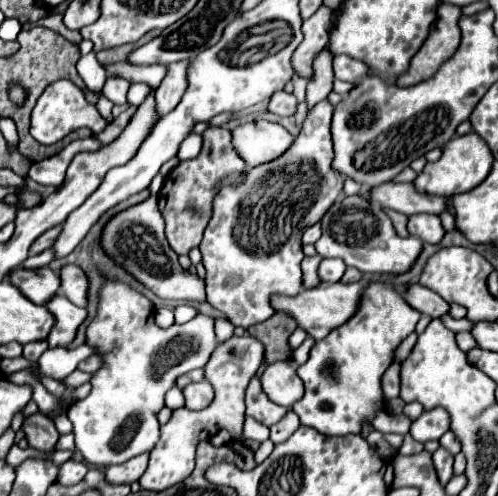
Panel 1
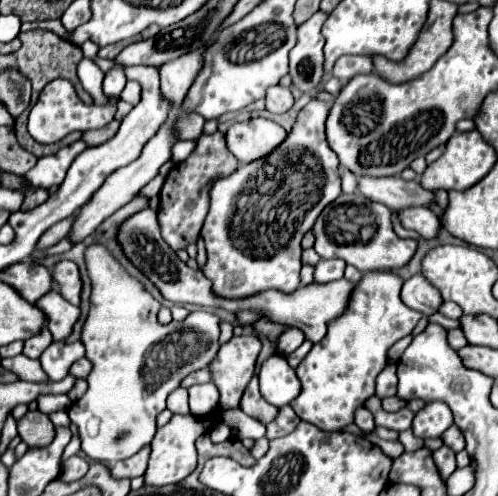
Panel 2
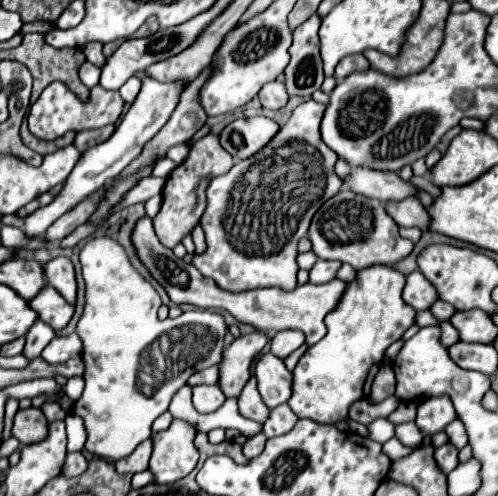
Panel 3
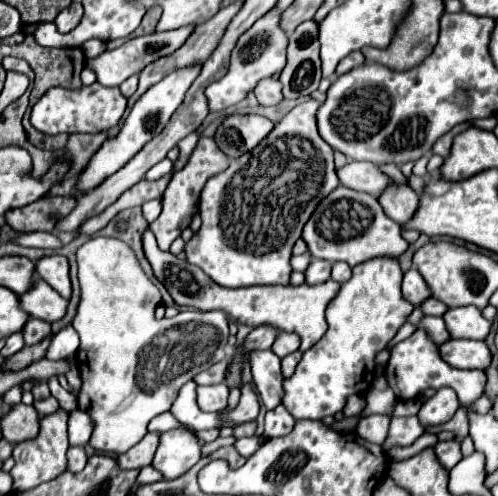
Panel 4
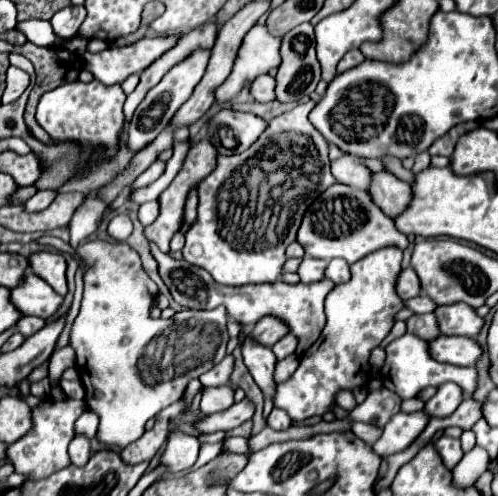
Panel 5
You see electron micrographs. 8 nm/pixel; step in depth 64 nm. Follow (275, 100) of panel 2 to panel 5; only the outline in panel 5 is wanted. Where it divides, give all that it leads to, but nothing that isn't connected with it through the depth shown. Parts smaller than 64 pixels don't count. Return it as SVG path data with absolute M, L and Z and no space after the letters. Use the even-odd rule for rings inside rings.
M258 76L250 84L250 92L258 102L274 102L276 100L276 80L272 76Z

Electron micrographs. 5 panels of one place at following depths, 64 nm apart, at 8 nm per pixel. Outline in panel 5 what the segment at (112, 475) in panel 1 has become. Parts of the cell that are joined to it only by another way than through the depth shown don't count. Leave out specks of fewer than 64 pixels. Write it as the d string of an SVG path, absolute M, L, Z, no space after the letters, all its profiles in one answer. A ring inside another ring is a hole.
M178 400L174 406L164 408L164 412L160 412L158 422L154 424L154 428L148 430L140 440L136 440L136 444L120 450L120 458L122 458L126 464L150 462L150 460L156 456L156 452L160 450L160 446L164 444L164 436L170 432L168 422L174 420L174 418L178 418L182 406L184 406L184 402Z

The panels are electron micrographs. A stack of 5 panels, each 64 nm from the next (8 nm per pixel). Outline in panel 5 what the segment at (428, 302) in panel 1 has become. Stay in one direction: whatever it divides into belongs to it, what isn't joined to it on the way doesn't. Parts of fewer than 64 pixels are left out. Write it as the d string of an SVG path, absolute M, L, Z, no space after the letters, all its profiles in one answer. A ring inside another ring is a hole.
M406 268L400 272L396 290L398 290L402 300L410 300L410 298L416 298L420 294L420 280L412 268Z

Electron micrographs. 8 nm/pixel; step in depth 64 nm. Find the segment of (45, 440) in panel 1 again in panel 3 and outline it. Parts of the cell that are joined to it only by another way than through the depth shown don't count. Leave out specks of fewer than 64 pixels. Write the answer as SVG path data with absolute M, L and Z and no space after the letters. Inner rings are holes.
M26 408L14 416L12 434L20 444L36 444L48 438L48 420L40 408Z

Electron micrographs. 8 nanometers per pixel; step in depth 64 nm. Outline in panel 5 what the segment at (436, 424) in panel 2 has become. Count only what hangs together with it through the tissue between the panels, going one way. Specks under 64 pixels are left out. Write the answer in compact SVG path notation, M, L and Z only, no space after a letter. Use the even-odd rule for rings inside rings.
M442 384L438 392L426 402L424 412L428 418L446 418L450 416L462 402L462 392L456 384Z

